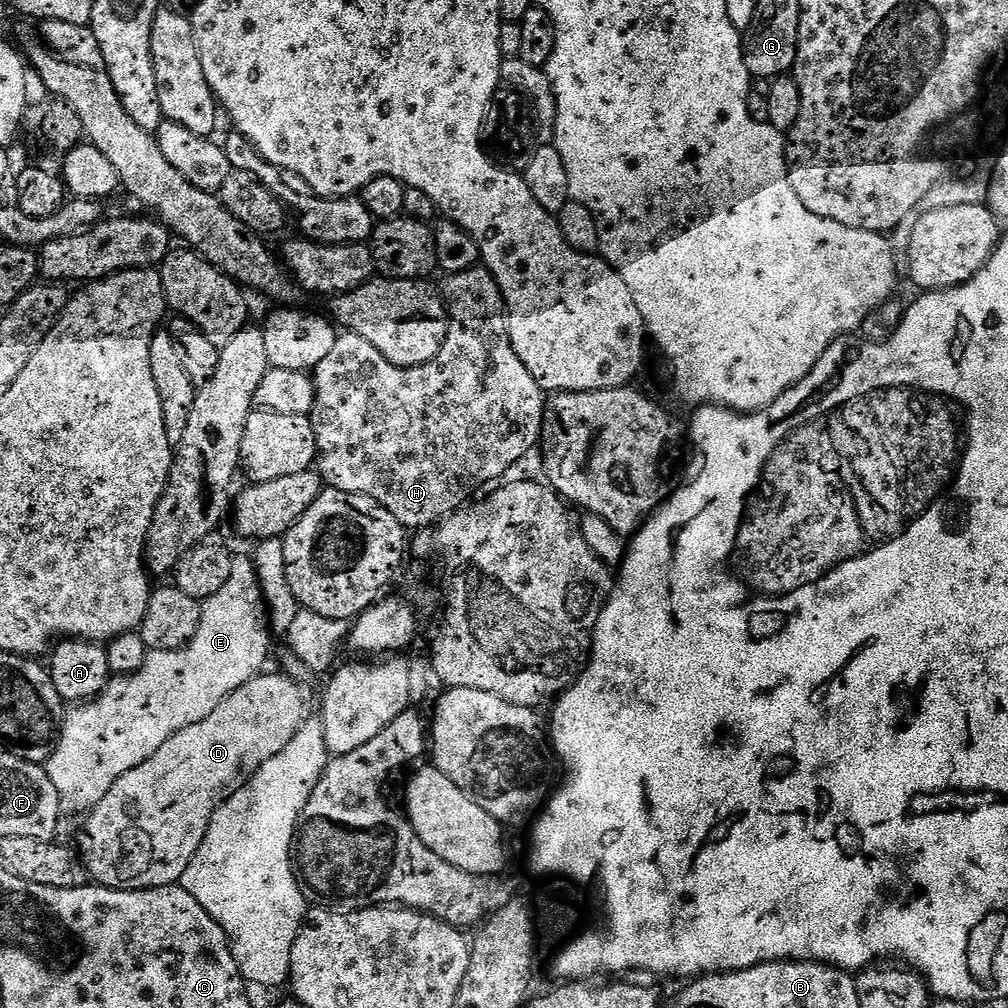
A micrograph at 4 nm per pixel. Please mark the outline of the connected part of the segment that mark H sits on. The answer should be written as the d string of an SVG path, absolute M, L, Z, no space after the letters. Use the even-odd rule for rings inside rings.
M477 266L465 272L449 275L444 284L442 299L448 309L448 337L442 350L435 360L417 368L394 370L392 364L374 346L366 342L358 334L345 331L337 335L334 350L318 362L314 369L316 381L316 405L310 417L312 429L316 435L316 463L315 471L319 472L321 481L327 487L337 488L350 494L362 494L374 498L379 504L390 510L394 518L408 530L428 530L440 523L445 516L460 511L473 499L472 491L488 484L491 480L499 481L532 447L541 443L540 431L544 425L544 410L546 407L546 393L534 382L534 374L526 368L522 358L518 356L512 345L510 330L508 329L508 309L504 302L504 295L495 277L483 266Z

